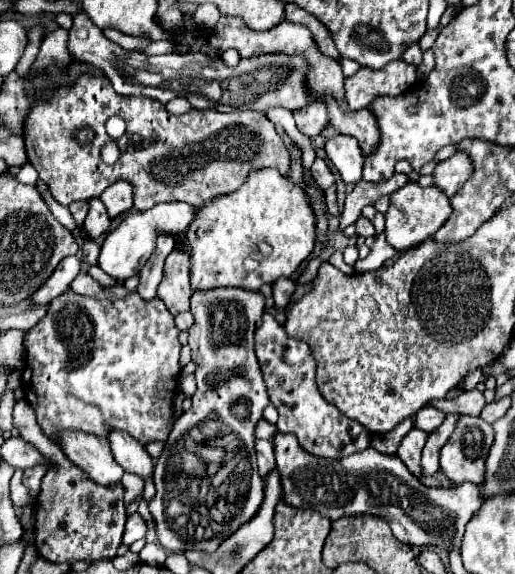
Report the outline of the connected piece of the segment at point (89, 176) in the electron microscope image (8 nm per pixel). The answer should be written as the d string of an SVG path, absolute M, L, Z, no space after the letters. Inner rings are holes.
M81 75L71 87L65 83L51 101L35 105L27 123L25 123L25 147L27 147L27 159L37 169L39 179L51 189L51 195L57 203L69 205L73 201L81 199L93 199L99 197L111 183L125 179L135 185L135 209L151 209L157 203L163 201L185 201L191 207L199 209L211 199L233 193L239 189L249 171L273 167L281 175L289 175L291 167L291 155L283 143L283 139L277 135L273 123L257 111L233 111L233 113L219 113L217 109L189 109L183 115L171 115L163 103L151 97L123 97L113 91L113 85L105 75L93 77L93 75ZM113 115L119 115L127 123L127 131L123 137L117 139L117 145L121 149L121 157L115 165L105 165L101 159L101 147L109 141L109 135L105 131L105 121ZM75 129L91 129L95 133L95 139L85 145L77 145L71 133Z

